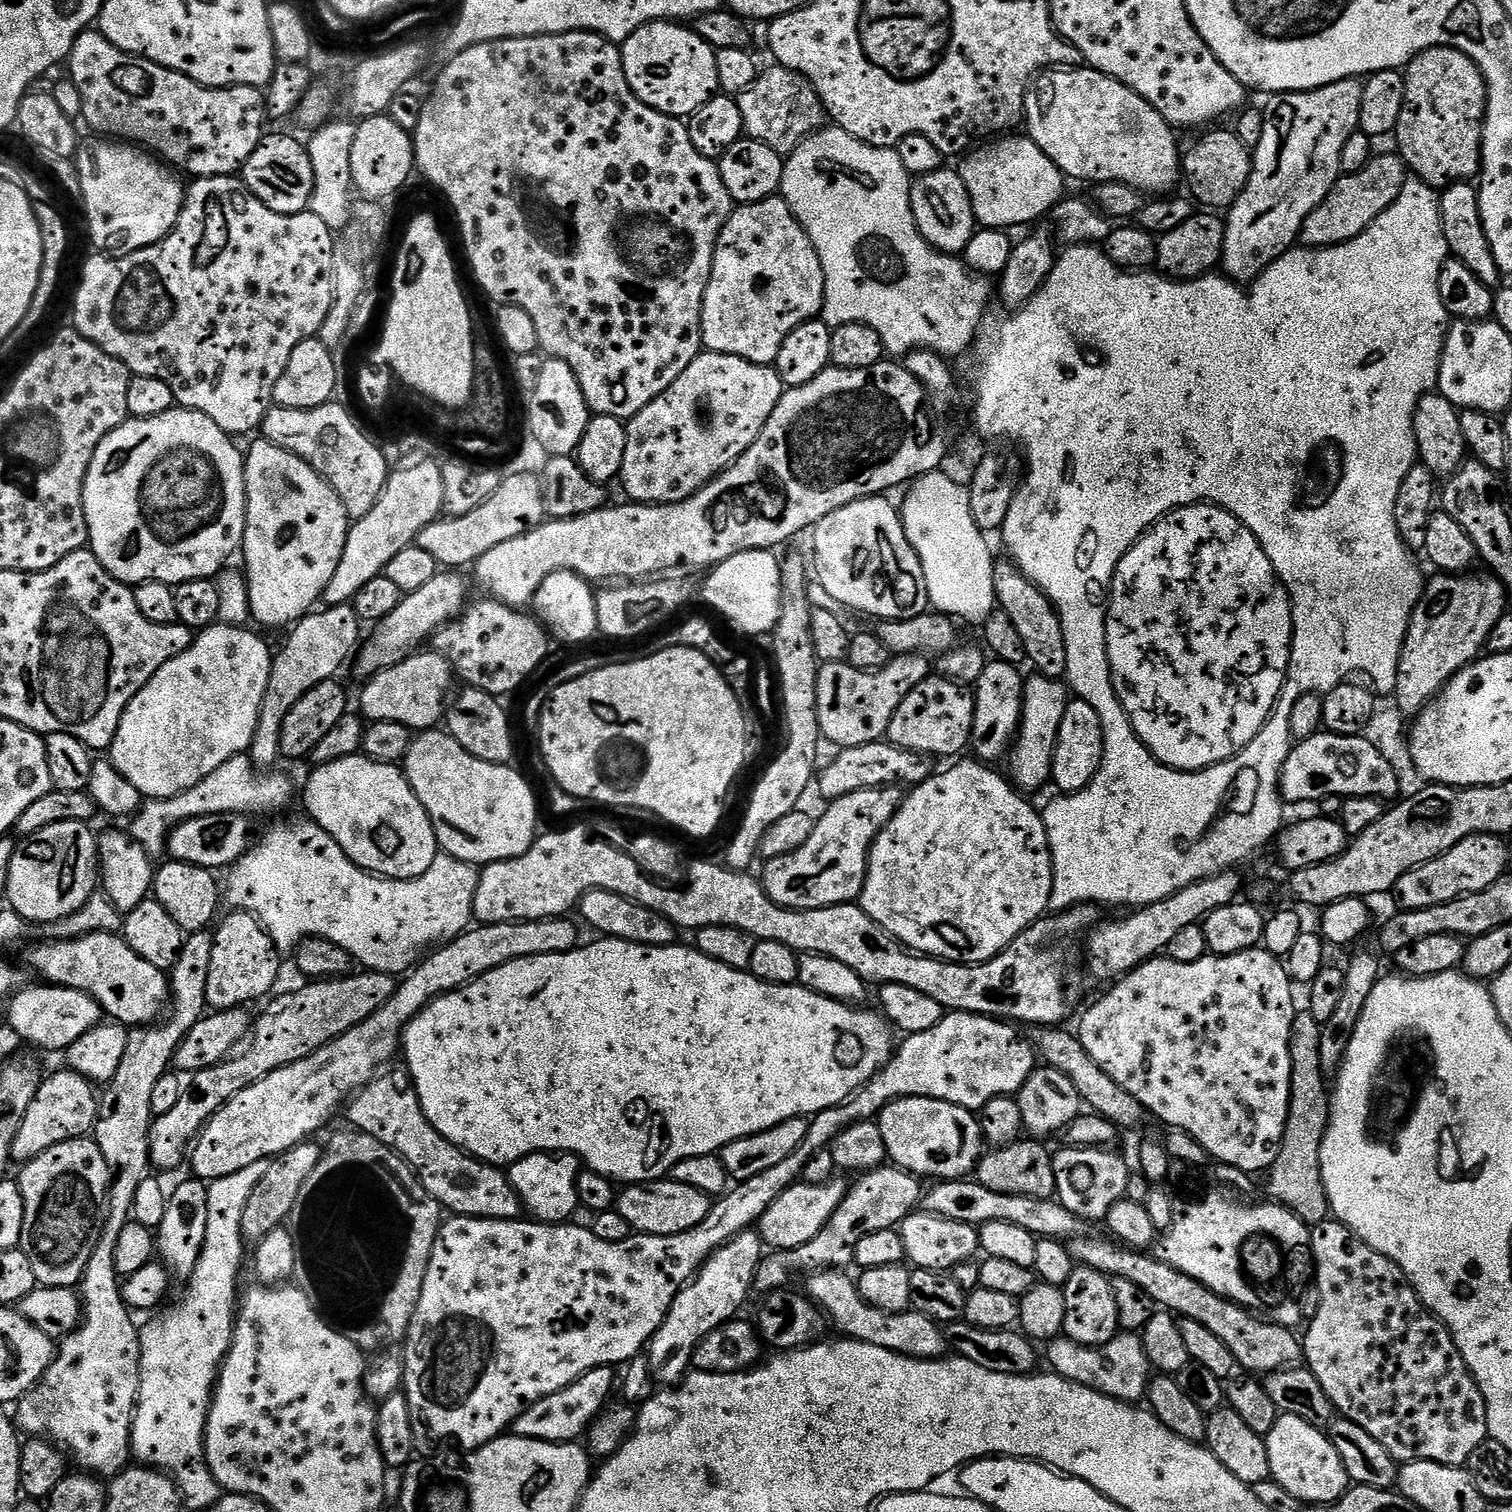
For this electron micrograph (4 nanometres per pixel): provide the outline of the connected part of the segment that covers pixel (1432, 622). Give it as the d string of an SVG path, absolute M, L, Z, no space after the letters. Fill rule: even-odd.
M1436 574L1424 585L1424 592L1412 611L1406 638L1399 654L1398 673L1395 679L1394 694L1406 716L1417 715L1431 699L1448 683L1448 680L1468 664L1479 659L1487 647L1491 630L1509 611L1510 594L1502 581L1491 574Z

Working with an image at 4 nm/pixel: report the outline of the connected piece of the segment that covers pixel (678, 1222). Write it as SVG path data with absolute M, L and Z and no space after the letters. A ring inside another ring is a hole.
M671 1178L654 1180L647 1184L627 1185L615 1197L614 1211L622 1214L633 1233L642 1236L677 1236L686 1230L694 1230L709 1214L714 1203L713 1197L694 1190Z

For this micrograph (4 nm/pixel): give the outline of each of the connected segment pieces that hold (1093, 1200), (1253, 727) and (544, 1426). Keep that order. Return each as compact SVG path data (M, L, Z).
M1071 1146L1061 1147L1061 1152L1058 1151L1053 1155L1052 1161L1054 1162L1054 1178L1056 1179L1056 1196L1060 1204L1066 1206L1066 1210L1070 1210L1070 1214L1077 1216L1081 1222L1088 1222L1088 1220L1100 1220L1100 1222L1107 1221L1110 1214L1110 1206L1117 1204L1119 1200L1125 1199L1129 1195L1128 1192L1128 1164L1119 1156L1118 1153L1112 1152L1116 1150L1109 1150L1107 1147L1101 1146L1099 1148L1073 1148Z
M1201 502L1199 504L1187 504L1185 508L1176 508L1169 512L1167 516L1163 516L1156 524L1152 525L1143 536L1140 537L1131 550L1122 558L1122 562L1118 562L1116 573L1112 579L1112 591L1108 602L1108 625L1106 626L1106 638L1108 639L1108 657L1110 658L1110 666L1112 667L1112 685L1118 694L1120 704L1126 710L1126 714L1130 718L1130 722L1134 726L1136 736L1144 743L1153 756L1165 764L1167 768L1174 768L1178 772L1200 772L1203 768L1213 768L1215 764L1226 762L1231 756L1236 756L1250 742L1254 742L1254 738L1262 730L1262 726L1272 715L1272 710L1276 706L1276 700L1280 697L1280 692L1284 689L1284 682L1288 679L1288 663L1290 662L1290 654L1292 653L1292 601L1288 599L1288 592L1284 585L1276 576L1274 566L1270 562L1270 558L1266 558L1266 550L1262 550L1262 546L1258 542L1258 538L1254 538L1254 534L1241 522L1238 518L1234 518L1234 514L1230 514L1225 508L1218 508L1214 504Z
M611 1367L595 1368L586 1374L582 1374L582 1378L570 1382L570 1386L566 1386L562 1390L531 1404L513 1422L511 1431L522 1438L541 1440L551 1444L570 1444L579 1441L581 1439L579 1436L587 1428L589 1431L595 1425L596 1417L599 1416L605 1404L609 1403L611 1396L608 1395L611 1394L612 1387L615 1384L617 1387L618 1384L618 1372L617 1376L616 1372L617 1369Z

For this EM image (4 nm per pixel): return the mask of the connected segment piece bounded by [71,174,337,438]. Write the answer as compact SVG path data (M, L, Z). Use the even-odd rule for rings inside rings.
M239 175L206 176L191 181L186 188L184 207L175 226L164 240L142 251L131 252L117 258L96 256L84 264L84 273L80 276L80 289L76 292L76 305L72 308L72 320L77 332L83 334L90 342L94 342L106 354L121 360L133 376L146 378L162 378L170 390L174 390L174 398L181 408L189 408L192 412L206 414L214 426L233 438L241 438L263 425L269 408L273 407L272 395L274 386L278 386L278 378L282 378L282 370L286 370L286 362L290 362L290 354L294 354L294 346L298 342L313 339L319 333L322 322L326 322L326 314L330 314L330 306L334 298L334 266L336 265L336 245L334 232L312 211L298 214L278 214L278 210L270 210L244 184Z

